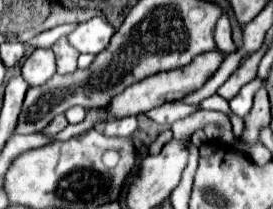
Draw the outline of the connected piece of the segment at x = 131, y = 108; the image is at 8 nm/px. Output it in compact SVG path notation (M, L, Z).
M215 49L215 51L209 51L209 53L203 53L203 55L195 57L189 65L185 65L181 69L171 69L171 71L163 71L163 73L151 75L147 79L141 79L139 83L133 83L125 91L121 91L121 95L113 97L113 101L105 109L111 115L111 119L123 119L123 117L129 117L129 115L147 113L149 109L155 109L155 107L159 107L163 103L169 103L169 101L183 99L185 95L189 95L195 89L199 89L213 75L213 71L217 71L217 67L221 65L223 57L225 55Z

